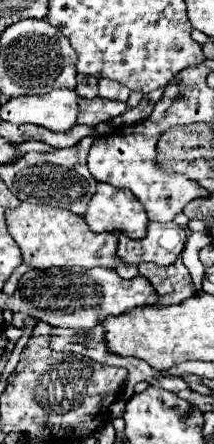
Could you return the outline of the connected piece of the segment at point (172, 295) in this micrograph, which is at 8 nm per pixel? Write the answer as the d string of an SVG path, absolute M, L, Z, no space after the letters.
M177 257L175 263L165 267L159 267L155 263L141 263L137 265L137 269L139 269L139 275L143 275L159 295L155 307L179 305L185 299L197 295L191 275L181 257Z

